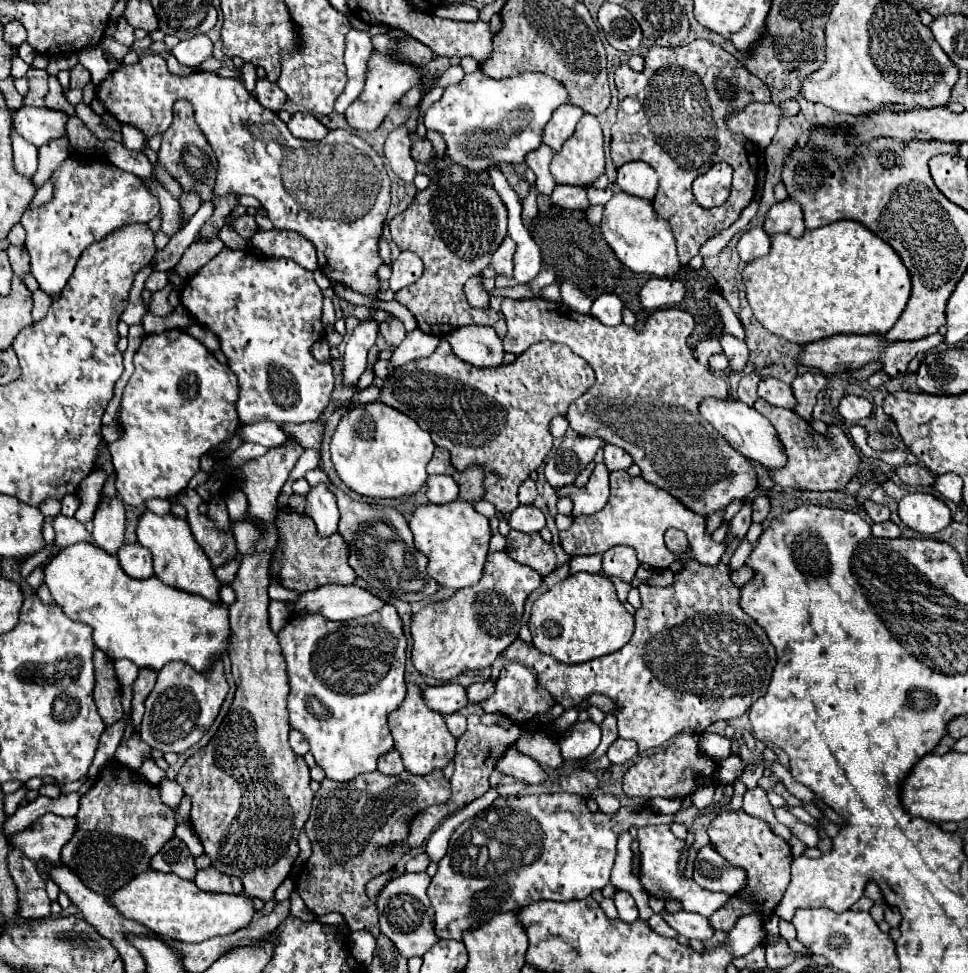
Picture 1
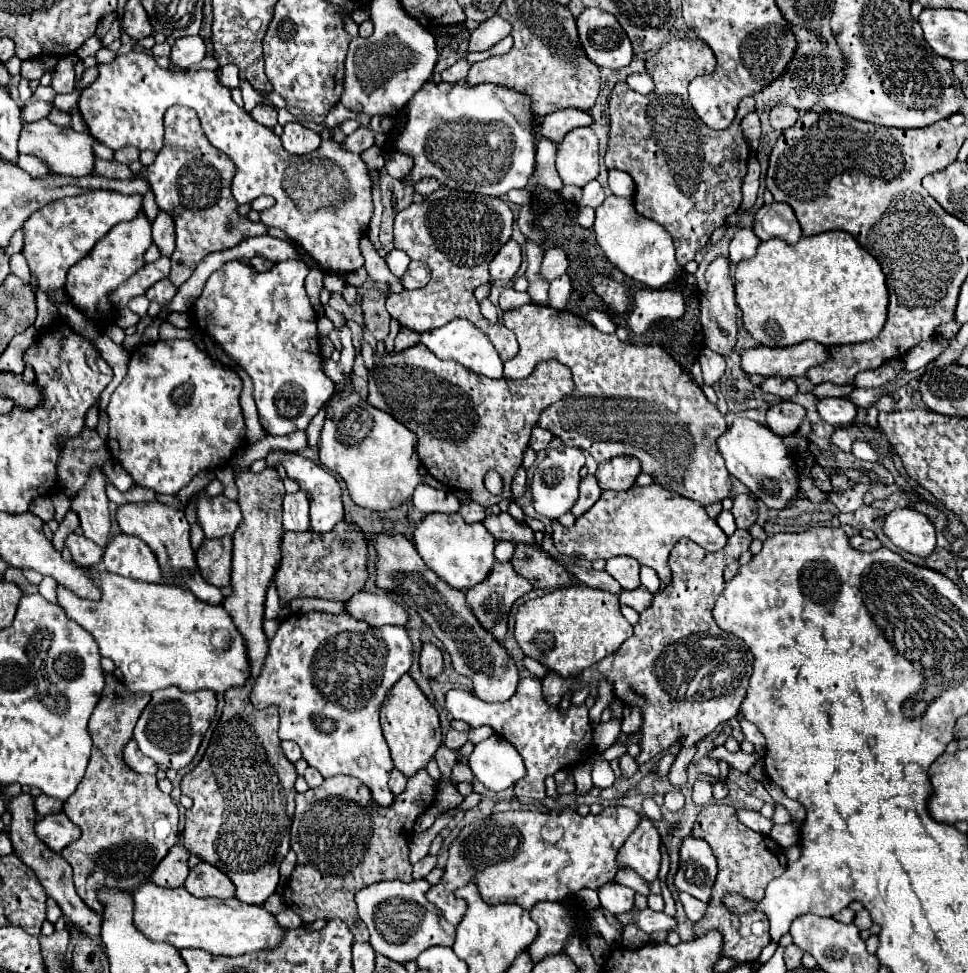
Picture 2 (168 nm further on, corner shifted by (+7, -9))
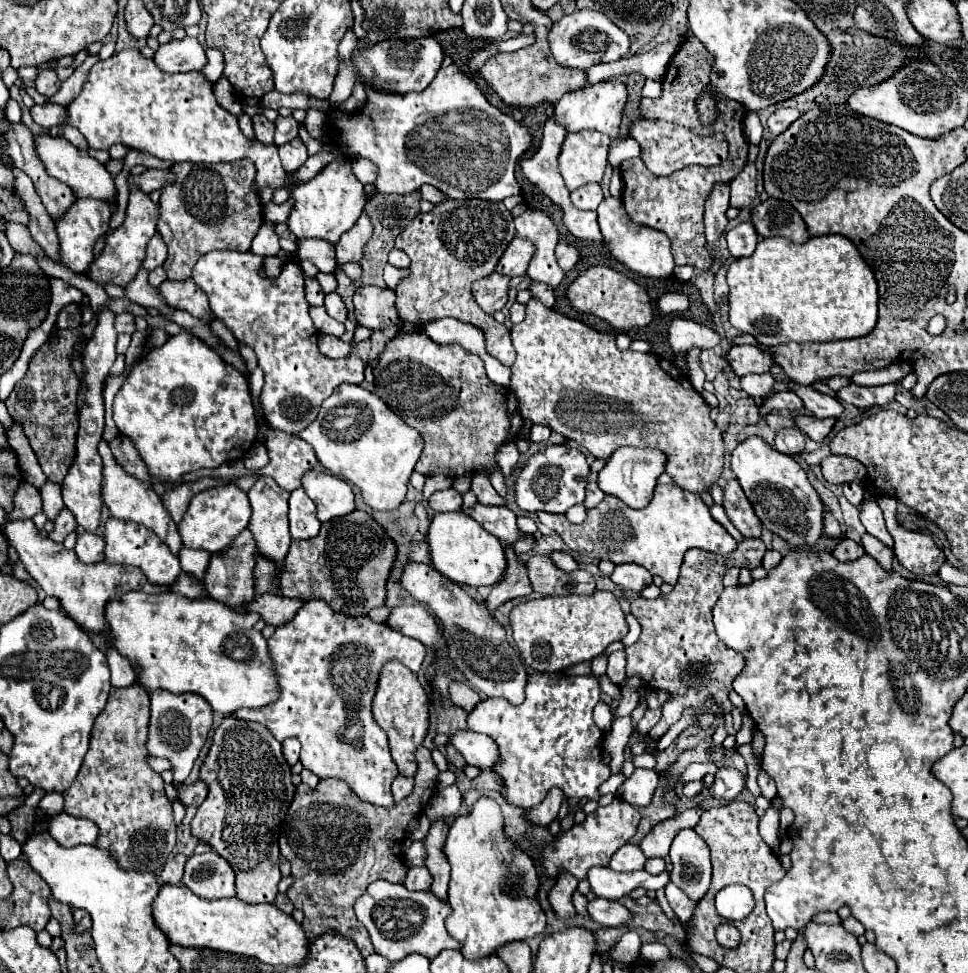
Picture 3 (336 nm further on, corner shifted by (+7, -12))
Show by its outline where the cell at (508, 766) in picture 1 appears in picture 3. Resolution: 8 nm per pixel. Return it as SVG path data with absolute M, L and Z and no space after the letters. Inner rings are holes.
M461 729L453 733L451 743L455 745L455 749L461 751L465 761L477 767L479 771L493 771L499 765L501 753L497 749L497 743L491 737Z

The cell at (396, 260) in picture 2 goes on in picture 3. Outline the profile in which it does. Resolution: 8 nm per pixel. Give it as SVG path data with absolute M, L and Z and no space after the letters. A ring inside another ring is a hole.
M393 249L393 251L389 253L389 263L395 265L395 267L409 267L409 257L407 257L405 251Z

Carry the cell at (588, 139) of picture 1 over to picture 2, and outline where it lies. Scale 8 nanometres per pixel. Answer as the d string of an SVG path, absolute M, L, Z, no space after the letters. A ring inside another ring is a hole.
M591 128L571 130L557 150L557 172L565 184L585 186L599 176L599 140Z

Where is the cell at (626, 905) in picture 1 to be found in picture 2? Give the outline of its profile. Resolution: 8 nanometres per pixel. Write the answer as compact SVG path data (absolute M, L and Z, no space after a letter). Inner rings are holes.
M607 882L597 892L599 892L601 906L605 910L609 910L611 914L623 914L625 910L631 910L633 908L635 890L623 886L619 882Z

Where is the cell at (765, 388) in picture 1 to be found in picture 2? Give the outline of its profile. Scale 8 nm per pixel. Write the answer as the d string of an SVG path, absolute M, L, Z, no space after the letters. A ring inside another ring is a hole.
M793 402L773 404L767 412L767 424L779 436L789 436L797 432L803 420L805 420L805 408Z

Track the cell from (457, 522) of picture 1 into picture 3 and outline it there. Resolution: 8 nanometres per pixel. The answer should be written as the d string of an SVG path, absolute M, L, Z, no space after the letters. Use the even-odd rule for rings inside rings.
M461 511L433 515L427 531L427 545L431 553L431 565L461 587L495 585L507 567L501 541L495 535L487 533L473 517L463 515Z

